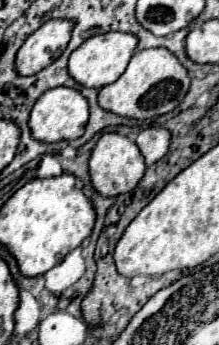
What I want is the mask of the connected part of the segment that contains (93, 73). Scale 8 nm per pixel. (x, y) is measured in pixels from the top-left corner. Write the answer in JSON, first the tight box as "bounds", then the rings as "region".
{"bounds":[68,32,138,88],"region":[[[106,32],[106,34],[98,34],[88,38],[86,42],[82,42],[68,58],[68,72],[70,76],[82,84],[82,86],[90,86],[90,88],[102,88],[110,82],[116,82],[122,72],[126,70],[134,48],[138,44],[138,38],[134,38],[132,34],[122,34],[122,32]]]}

